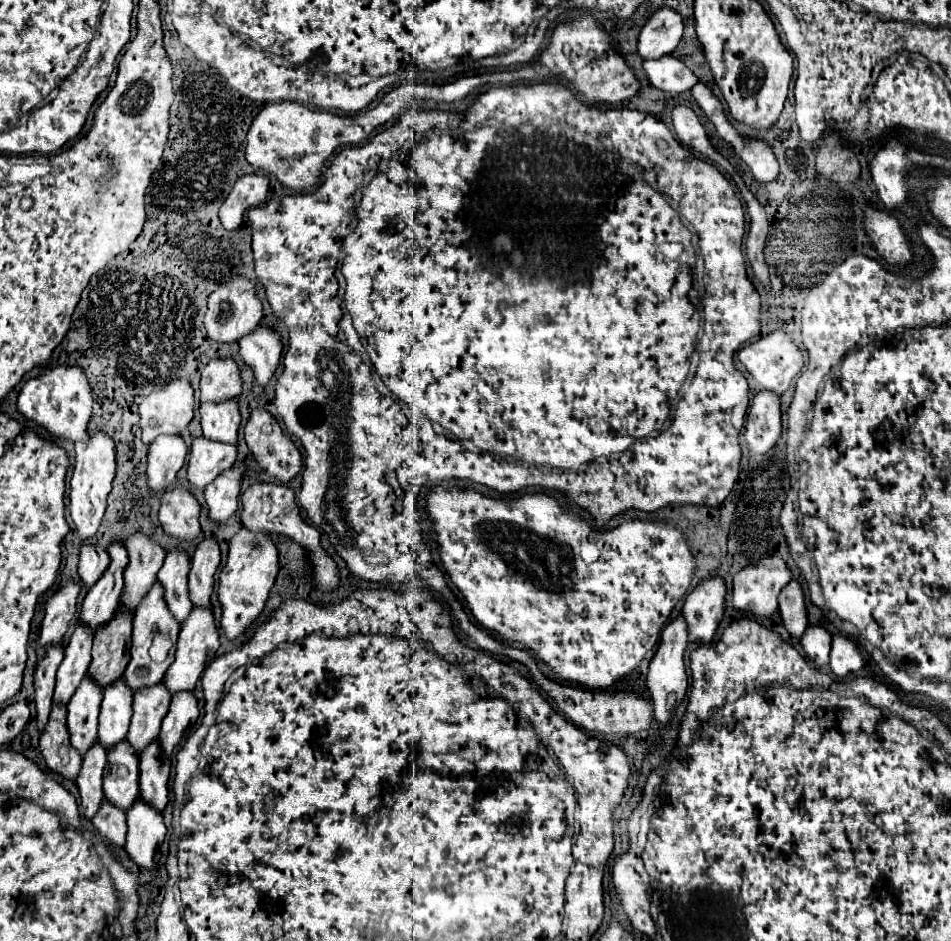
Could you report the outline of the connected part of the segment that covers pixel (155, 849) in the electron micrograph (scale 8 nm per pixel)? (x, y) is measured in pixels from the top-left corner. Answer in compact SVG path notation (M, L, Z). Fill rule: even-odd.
M141 799L127 811L127 845L125 851L137 867L157 873L159 869L159 847L165 841L167 829L163 817L145 805Z

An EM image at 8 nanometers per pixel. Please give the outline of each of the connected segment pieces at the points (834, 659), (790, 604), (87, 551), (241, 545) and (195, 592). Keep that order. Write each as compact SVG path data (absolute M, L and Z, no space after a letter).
M835 635L829 667L839 679L849 679L855 673L859 673L863 667L863 657L861 657L857 645L843 635Z
M791 581L779 595L779 613L783 619L783 625L791 637L801 637L807 629L807 611L805 611L805 599L801 585L797 581Z
M83 545L79 553L79 575L87 587L93 587L93 583L99 581L99 575L107 571L107 563L111 563L107 551L93 547L93 545Z
M241 529L229 543L229 559L219 575L219 603L223 609L221 629L227 639L237 639L245 635L251 623L261 615L265 601L275 585L275 577L279 571L277 547L265 533L253 533L249 529Z
M203 539L191 559L189 571L189 599L197 607L209 607L209 597L213 593L215 571L219 567L221 555L215 539Z

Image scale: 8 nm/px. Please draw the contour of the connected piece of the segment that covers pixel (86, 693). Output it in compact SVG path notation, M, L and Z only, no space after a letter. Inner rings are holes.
M83 677L75 695L67 705L67 729L71 735L71 745L83 757L97 741L97 717L103 699L103 689L95 685L89 677Z

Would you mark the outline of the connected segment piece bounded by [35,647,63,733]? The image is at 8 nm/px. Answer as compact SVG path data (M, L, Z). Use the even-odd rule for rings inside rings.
M49 647L47 657L39 661L35 671L35 707L37 707L37 731L43 733L49 713L51 713L51 699L55 691L55 673L59 663L63 661L63 647Z

